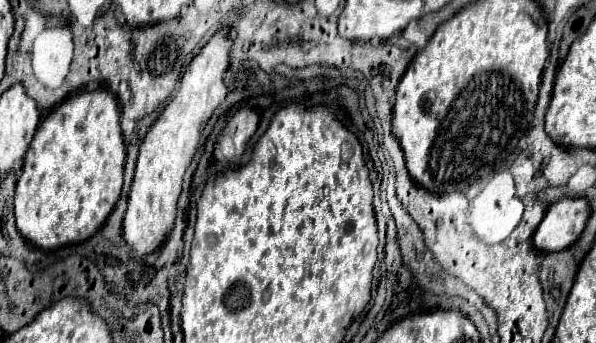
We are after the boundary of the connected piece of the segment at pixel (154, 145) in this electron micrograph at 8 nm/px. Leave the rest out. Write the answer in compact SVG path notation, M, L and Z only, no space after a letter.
M228 27L220 29L208 41L208 45L192 59L180 81L178 93L164 107L164 111L154 121L140 145L140 155L136 161L136 173L132 183L132 199L128 201L128 209L122 223L122 237L130 247L132 257L144 257L154 253L174 229L184 173L198 151L200 135L208 119L226 97L224 73L230 63L230 47L232 41L228 35Z

